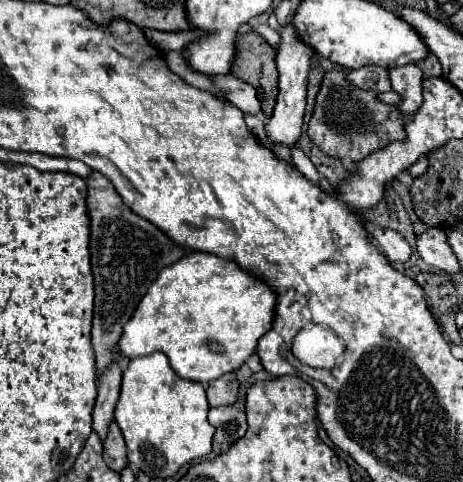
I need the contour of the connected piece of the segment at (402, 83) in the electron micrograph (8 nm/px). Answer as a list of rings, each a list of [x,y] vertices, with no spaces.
[[[408,64],[400,68],[390,68],[388,72],[392,80],[392,90],[404,98],[404,102],[398,108],[404,114],[416,112],[422,104],[422,70],[416,64]]]

